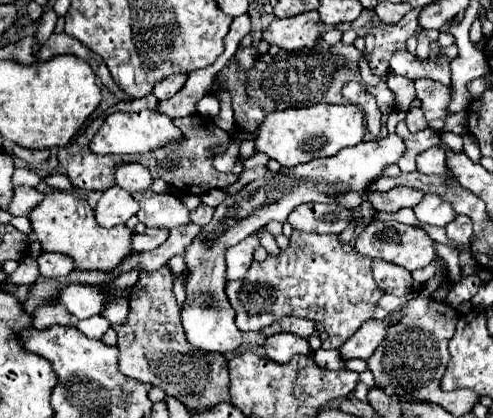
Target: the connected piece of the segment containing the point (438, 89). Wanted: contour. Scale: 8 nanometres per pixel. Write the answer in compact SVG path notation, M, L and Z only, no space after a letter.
M417 81L415 83L417 97L423 101L421 109L425 119L443 119L449 115L451 103L451 87L439 81Z

